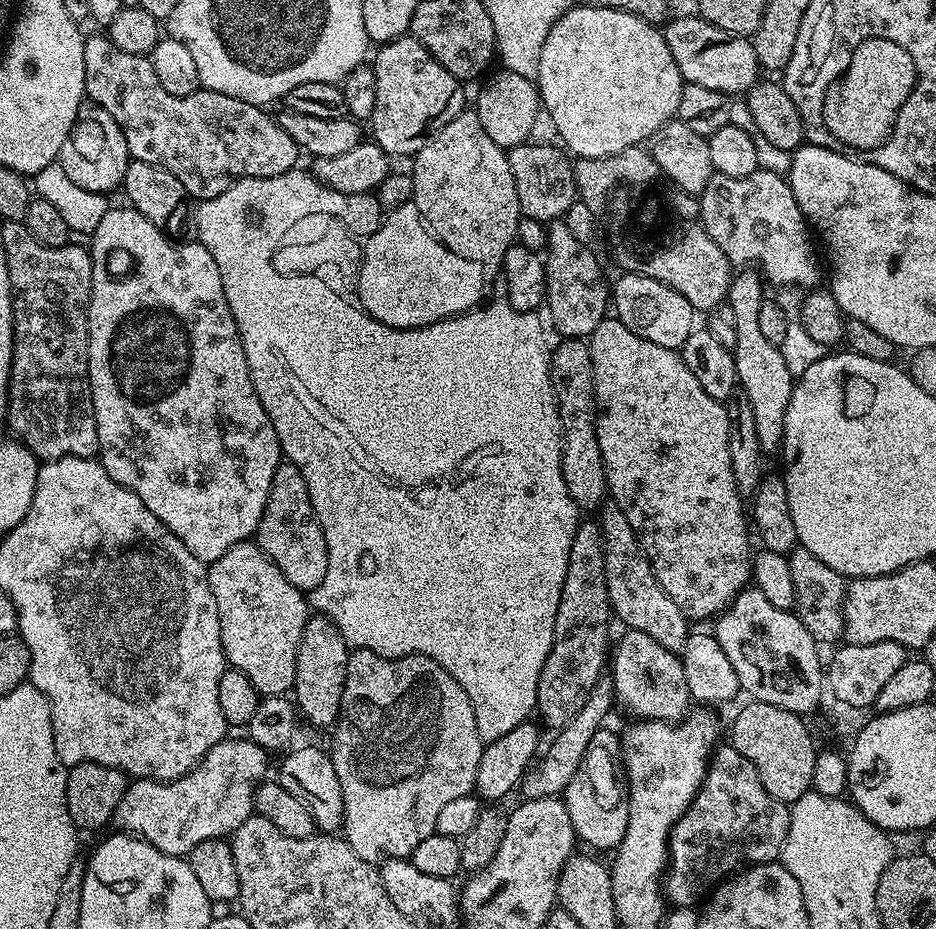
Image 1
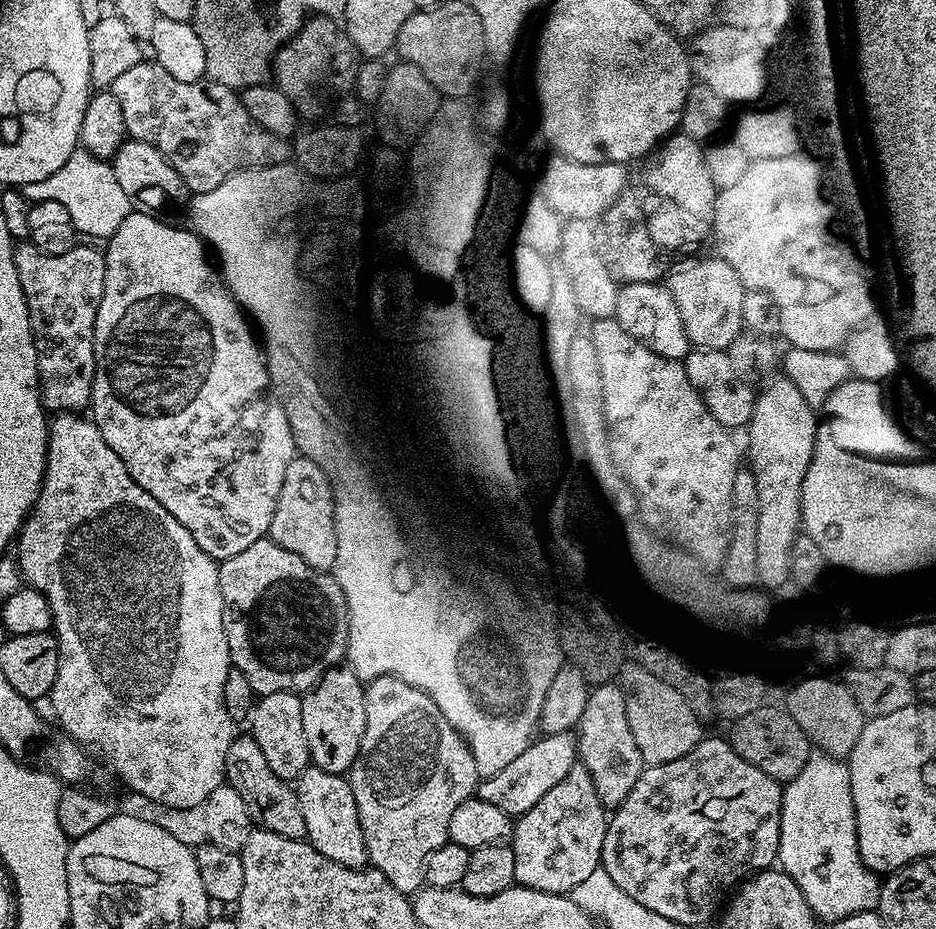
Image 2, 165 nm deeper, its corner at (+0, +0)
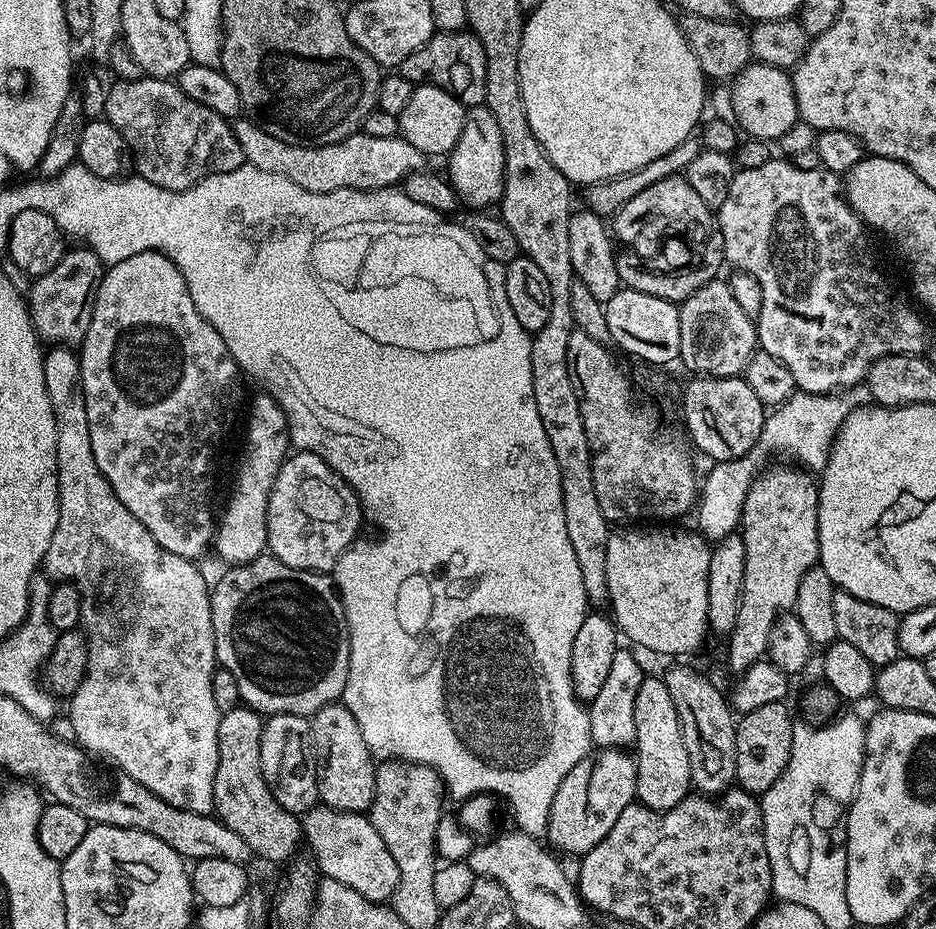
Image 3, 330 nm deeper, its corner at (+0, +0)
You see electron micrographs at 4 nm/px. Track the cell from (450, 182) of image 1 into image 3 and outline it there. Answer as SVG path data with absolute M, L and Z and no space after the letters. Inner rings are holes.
M472 106L464 113L462 134L458 134L458 142L446 157L448 172L446 179L457 196L472 210L488 210L499 205L500 195L504 189L504 163L506 154L502 146L502 129L498 127L498 118L490 114L483 106Z

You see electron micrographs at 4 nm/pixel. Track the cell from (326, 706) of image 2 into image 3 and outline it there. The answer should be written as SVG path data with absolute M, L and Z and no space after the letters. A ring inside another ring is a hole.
M343 702L322 706L310 718L312 726L312 750L316 754L319 803L325 808L343 812L367 813L374 798L374 778L377 761L354 722L354 714Z

